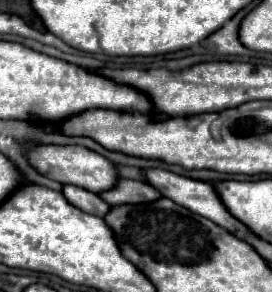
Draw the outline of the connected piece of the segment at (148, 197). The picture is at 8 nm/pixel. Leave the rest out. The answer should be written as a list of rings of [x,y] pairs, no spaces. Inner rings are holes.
[[[122,177],[116,181],[116,185],[112,189],[102,191],[98,195],[108,205],[112,205],[112,203],[144,203],[144,201],[150,203],[152,199],[158,199],[160,197],[160,193],[152,185],[148,185],[144,181],[122,179]]]

